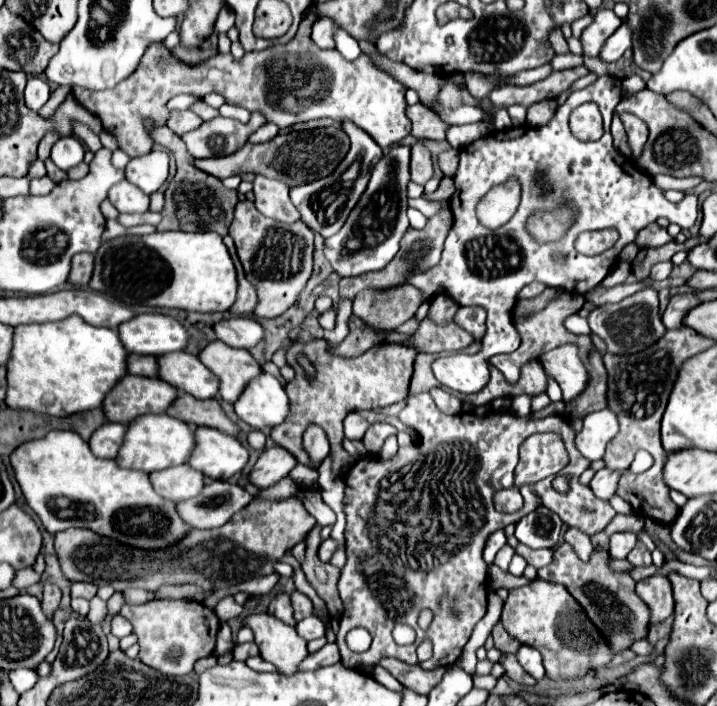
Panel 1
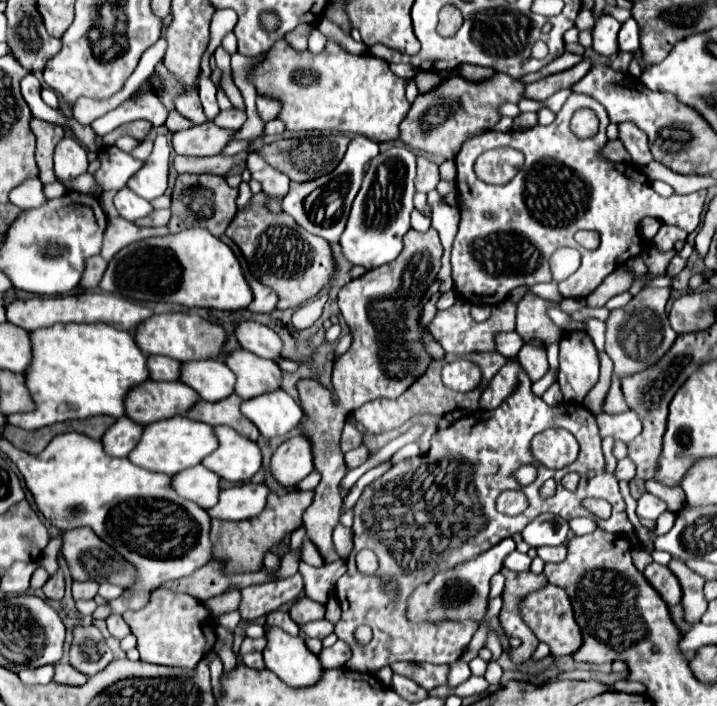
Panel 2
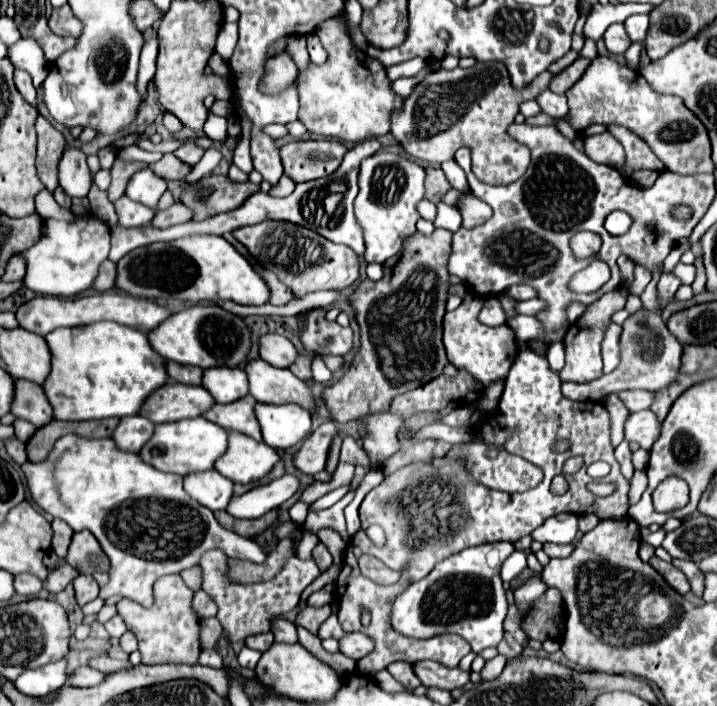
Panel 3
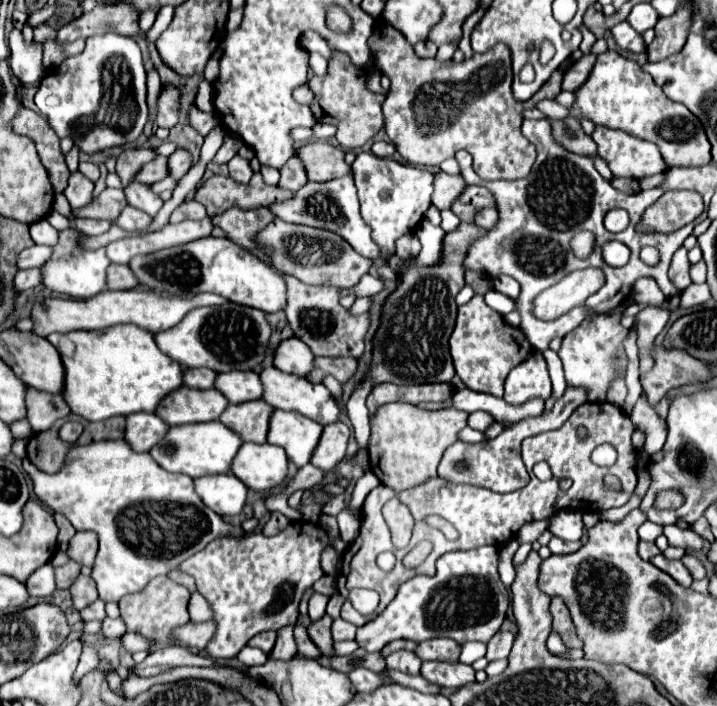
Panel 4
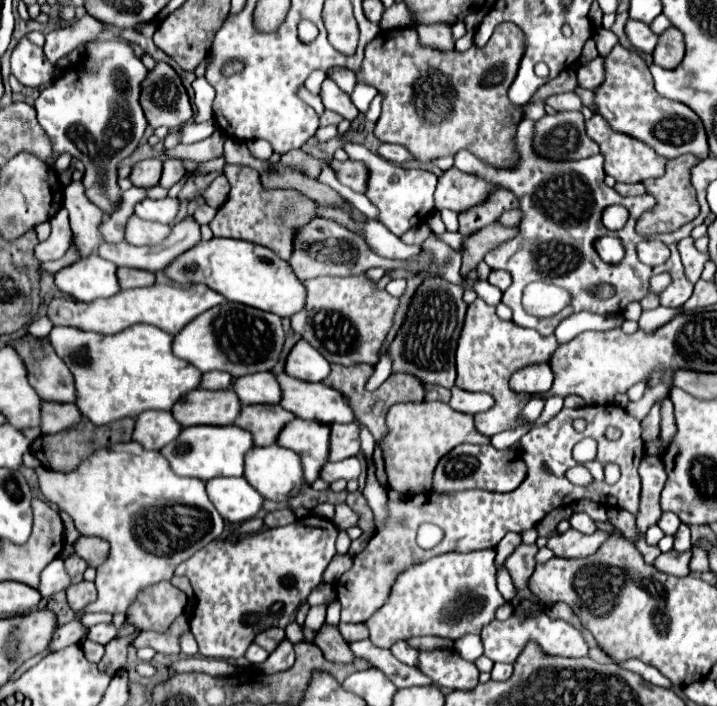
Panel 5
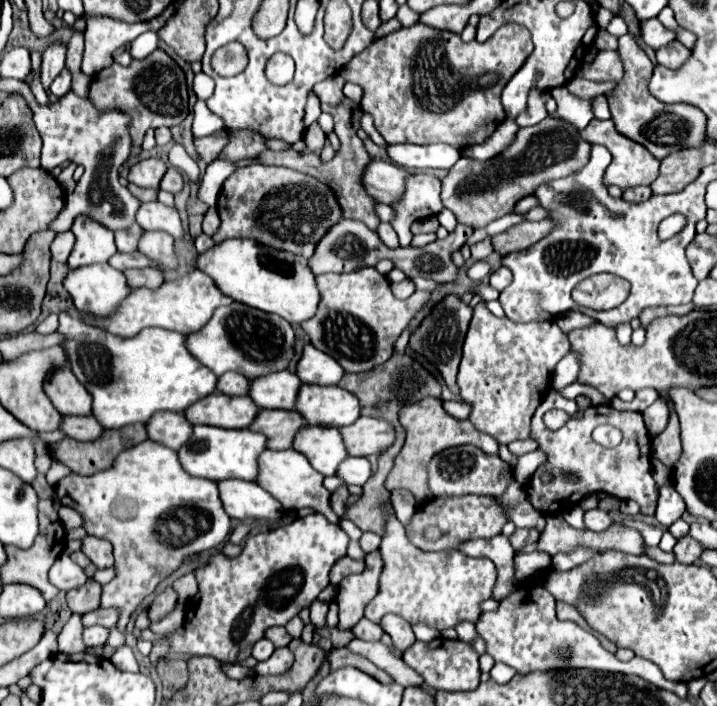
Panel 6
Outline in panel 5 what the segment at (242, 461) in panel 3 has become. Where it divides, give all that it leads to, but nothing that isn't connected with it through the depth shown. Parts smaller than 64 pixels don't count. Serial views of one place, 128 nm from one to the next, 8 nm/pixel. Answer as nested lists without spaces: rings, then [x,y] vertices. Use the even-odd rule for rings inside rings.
[[[272,444],[272,446],[266,446],[266,448],[254,446],[246,454],[244,476],[264,498],[276,500],[276,502],[286,502],[286,500],[298,496],[304,486],[308,486],[308,482],[304,480],[304,470],[302,470],[300,456],[292,450],[286,450],[286,448],[278,446],[278,444]]]

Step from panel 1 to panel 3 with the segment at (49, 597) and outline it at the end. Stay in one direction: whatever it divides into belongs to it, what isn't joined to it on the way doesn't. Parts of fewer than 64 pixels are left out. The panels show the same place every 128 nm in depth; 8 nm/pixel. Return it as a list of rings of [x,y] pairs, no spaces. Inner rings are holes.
[[[62,562],[60,566],[56,566],[54,572],[48,574],[48,578],[46,578],[46,582],[44,582],[44,588],[46,588],[48,592],[54,592],[54,594],[56,594],[56,592],[64,590],[78,574],[80,574],[80,572],[78,572],[76,568],[72,568],[70,564]]]

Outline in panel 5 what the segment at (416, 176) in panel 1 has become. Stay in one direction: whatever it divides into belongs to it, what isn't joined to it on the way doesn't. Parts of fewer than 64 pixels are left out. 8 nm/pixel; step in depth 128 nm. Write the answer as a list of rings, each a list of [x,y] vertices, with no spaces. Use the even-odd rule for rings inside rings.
[[[450,168],[438,178],[438,188],[434,194],[436,208],[448,208],[460,214],[468,208],[484,204],[484,200],[488,200],[488,196],[492,196],[496,190],[500,190],[500,186],[488,184],[480,176],[464,174],[458,168]]]

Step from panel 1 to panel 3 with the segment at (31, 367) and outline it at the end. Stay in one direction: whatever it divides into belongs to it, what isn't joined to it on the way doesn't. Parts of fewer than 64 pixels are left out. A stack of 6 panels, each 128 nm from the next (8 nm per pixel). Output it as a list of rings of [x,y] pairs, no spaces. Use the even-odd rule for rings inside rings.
[[[98,322],[52,330],[44,338],[52,352],[52,372],[42,388],[54,408],[56,420],[134,416],[146,398],[168,382],[166,360],[152,350],[148,336],[136,328],[116,322]],[[16,420],[14,422],[14,430],[16,430],[16,438],[20,440],[20,442],[26,442],[32,434],[34,434],[34,426],[32,424],[28,424],[28,422],[24,422],[24,420]]]

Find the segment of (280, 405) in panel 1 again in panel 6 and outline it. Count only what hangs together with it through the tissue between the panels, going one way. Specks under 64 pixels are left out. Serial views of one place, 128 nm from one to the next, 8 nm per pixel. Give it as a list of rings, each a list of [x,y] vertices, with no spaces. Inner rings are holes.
[[[304,426],[294,440],[294,450],[302,452],[324,476],[334,476],[336,468],[348,458],[344,438],[338,428]]]

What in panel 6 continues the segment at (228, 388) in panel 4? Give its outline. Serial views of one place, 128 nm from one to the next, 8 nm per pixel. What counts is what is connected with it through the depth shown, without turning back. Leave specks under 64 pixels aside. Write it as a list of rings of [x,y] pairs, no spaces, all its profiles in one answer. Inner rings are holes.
[[[274,372],[272,376],[264,376],[252,380],[250,398],[260,404],[260,408],[280,408],[292,410],[296,406],[296,396],[300,388],[300,378],[294,372]]]

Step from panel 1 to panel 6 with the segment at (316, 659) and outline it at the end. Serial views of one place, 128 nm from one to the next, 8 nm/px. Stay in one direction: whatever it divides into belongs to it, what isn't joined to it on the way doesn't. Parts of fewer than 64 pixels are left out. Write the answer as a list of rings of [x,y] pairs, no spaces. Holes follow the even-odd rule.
[[[390,518],[386,526],[386,536],[380,544],[380,554],[384,560],[380,590],[366,606],[364,616],[372,622],[380,622],[384,614],[400,614],[410,624],[418,620],[444,630],[456,626],[458,620],[476,622],[482,614],[478,604],[492,596],[496,566],[488,558],[470,558],[458,550],[444,552],[424,552],[412,546],[406,538],[404,526],[398,518]]]

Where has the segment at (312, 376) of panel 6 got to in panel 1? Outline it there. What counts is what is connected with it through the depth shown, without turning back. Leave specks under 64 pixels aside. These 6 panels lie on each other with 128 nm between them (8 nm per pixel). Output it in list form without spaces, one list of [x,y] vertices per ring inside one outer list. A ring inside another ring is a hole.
[[[240,316],[240,318],[230,318],[222,320],[214,326],[214,332],[218,340],[232,348],[254,348],[260,342],[264,342],[266,330],[254,316]]]

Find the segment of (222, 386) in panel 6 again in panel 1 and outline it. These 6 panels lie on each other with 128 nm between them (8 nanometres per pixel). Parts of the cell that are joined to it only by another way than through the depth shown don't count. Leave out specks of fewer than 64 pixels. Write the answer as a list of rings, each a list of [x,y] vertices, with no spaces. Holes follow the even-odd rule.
[[[130,356],[128,358],[128,372],[136,376],[150,376],[158,378],[158,360],[152,356]]]

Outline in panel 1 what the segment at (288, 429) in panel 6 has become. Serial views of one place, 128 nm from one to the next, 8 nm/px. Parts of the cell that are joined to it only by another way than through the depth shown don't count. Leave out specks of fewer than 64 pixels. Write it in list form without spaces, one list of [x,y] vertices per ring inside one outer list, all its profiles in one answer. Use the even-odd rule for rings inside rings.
[[[180,392],[176,402],[166,410],[166,414],[194,426],[220,428],[222,432],[228,432],[232,436],[240,434],[240,426],[226,416],[218,400],[198,400],[186,392]]]

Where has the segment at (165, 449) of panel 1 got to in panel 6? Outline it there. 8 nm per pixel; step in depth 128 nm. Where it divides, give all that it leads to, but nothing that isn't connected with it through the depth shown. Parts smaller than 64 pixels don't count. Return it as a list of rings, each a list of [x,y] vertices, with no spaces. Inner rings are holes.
[[[196,426],[192,440],[178,450],[180,462],[184,470],[192,476],[208,478],[208,480],[226,480],[226,478],[240,478],[240,480],[256,480],[260,466],[260,454],[268,450],[266,438],[260,432],[252,430],[224,430],[216,426]]]

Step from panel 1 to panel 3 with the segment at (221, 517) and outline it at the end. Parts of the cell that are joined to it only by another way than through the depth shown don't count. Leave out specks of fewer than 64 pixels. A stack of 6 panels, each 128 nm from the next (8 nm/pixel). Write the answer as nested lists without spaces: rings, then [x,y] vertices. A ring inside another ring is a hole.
[[[284,474],[270,484],[258,486],[242,496],[234,496],[226,508],[236,518],[260,518],[270,510],[276,510],[282,502],[292,498],[300,488],[300,480],[294,474]]]

